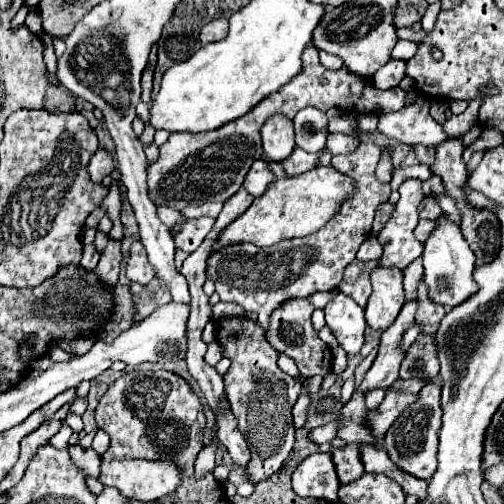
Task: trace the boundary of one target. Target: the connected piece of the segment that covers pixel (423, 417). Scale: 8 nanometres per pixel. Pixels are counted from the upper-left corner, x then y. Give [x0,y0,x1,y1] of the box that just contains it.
[383,379,441,481]

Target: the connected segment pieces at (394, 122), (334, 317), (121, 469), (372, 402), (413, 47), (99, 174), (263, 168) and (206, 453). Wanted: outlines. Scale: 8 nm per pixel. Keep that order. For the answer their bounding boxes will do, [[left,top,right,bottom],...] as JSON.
[[379,97,447,145],[325,293,367,353],[97,459,181,501],[365,389,385,411],[391,41,417,61],[89,149,115,183],[243,159,275,197],[195,445,215,477]]

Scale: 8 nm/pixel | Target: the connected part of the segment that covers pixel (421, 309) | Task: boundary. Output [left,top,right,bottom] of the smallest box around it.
[413,283,445,335]

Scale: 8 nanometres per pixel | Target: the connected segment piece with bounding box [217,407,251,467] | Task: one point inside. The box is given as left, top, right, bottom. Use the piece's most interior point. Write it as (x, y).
(231, 439)

